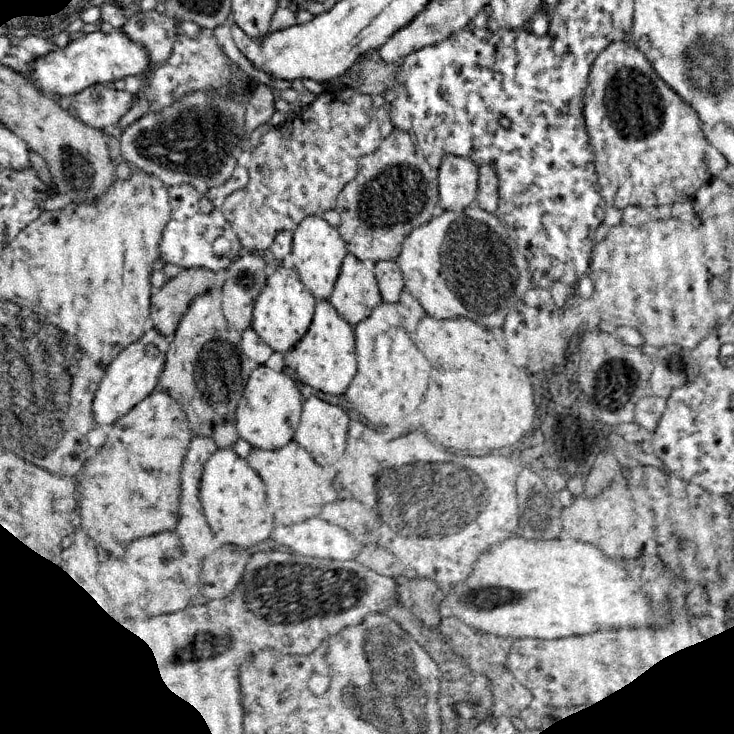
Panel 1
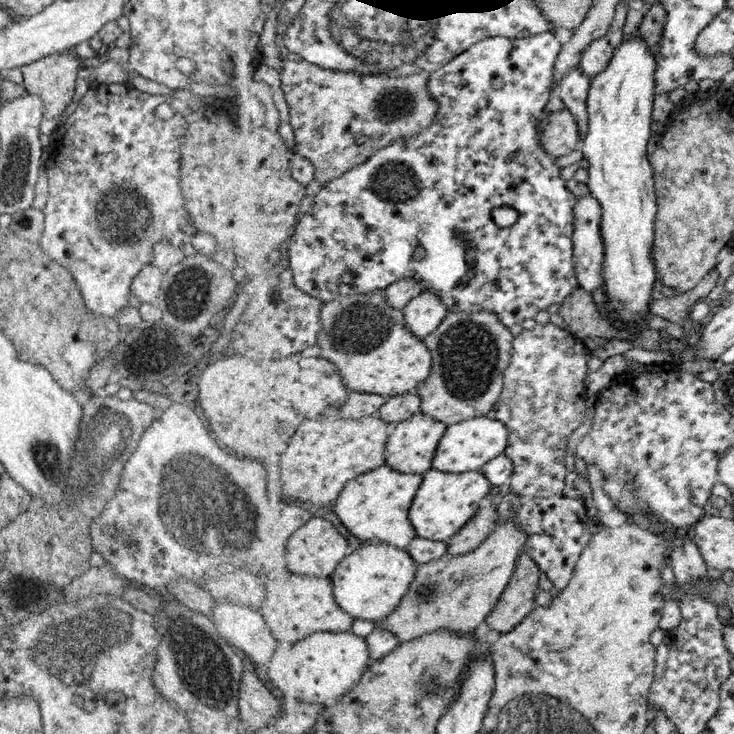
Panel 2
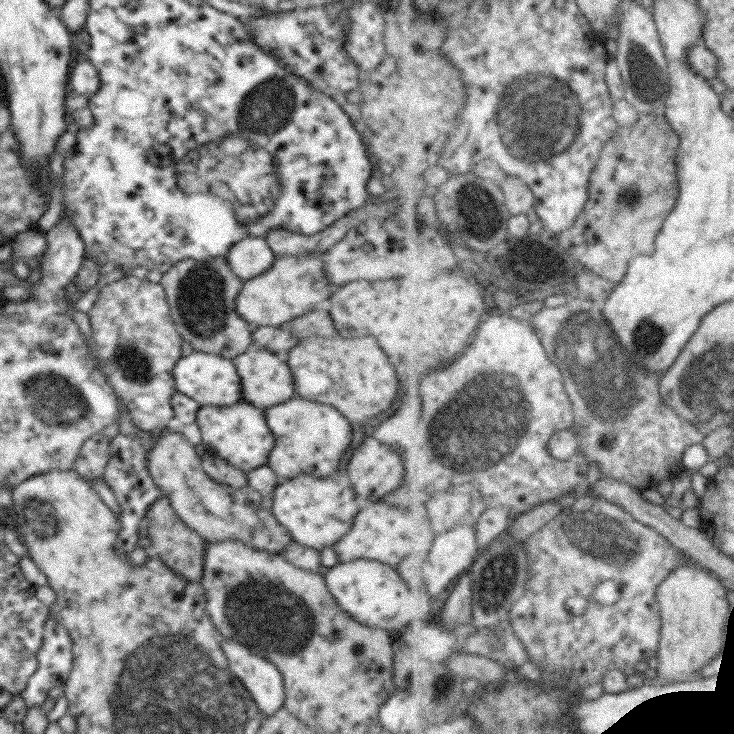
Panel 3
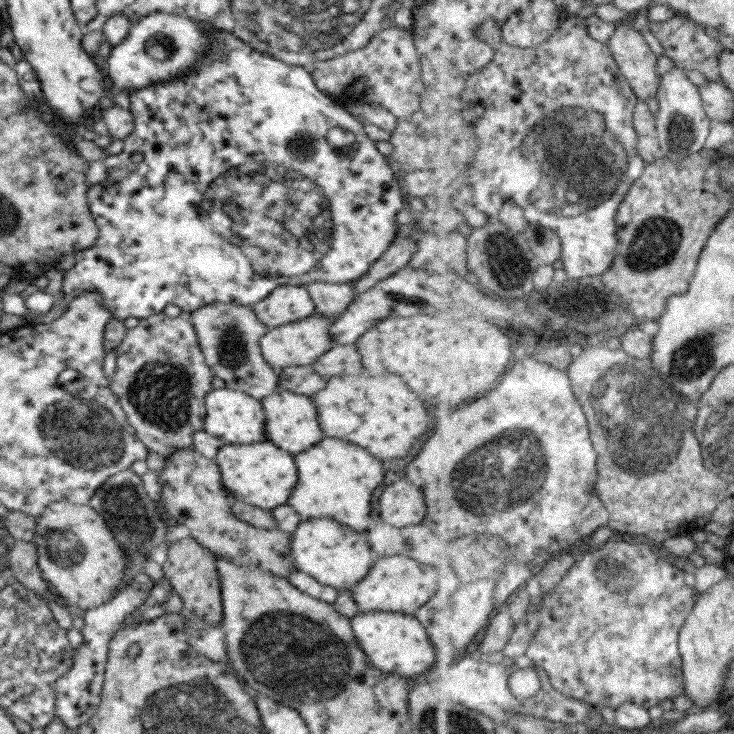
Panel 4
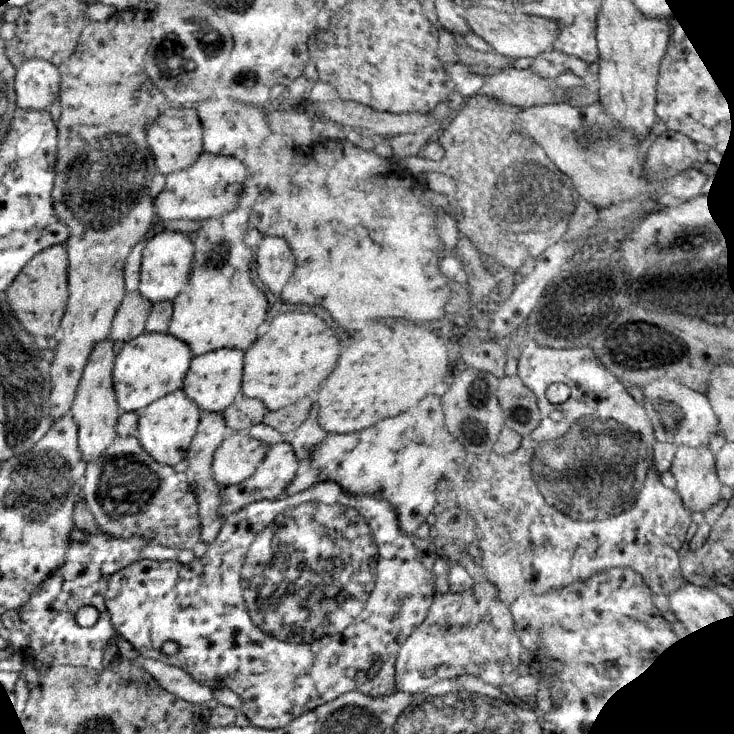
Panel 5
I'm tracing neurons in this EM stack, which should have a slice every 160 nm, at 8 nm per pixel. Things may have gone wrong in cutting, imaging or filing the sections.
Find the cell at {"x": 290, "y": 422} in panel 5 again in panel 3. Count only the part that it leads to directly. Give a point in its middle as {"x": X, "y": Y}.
{"x": 318, "y": 324}

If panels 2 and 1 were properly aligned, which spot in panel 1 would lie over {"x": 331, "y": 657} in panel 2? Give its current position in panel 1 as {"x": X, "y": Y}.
{"x": 226, "y": 482}

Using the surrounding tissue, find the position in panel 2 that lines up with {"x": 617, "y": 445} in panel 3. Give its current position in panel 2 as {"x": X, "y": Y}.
{"x": 74, "y": 547}

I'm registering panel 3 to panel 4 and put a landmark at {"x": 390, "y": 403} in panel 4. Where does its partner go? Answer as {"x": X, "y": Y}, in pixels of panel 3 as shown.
{"x": 359, "y": 361}

